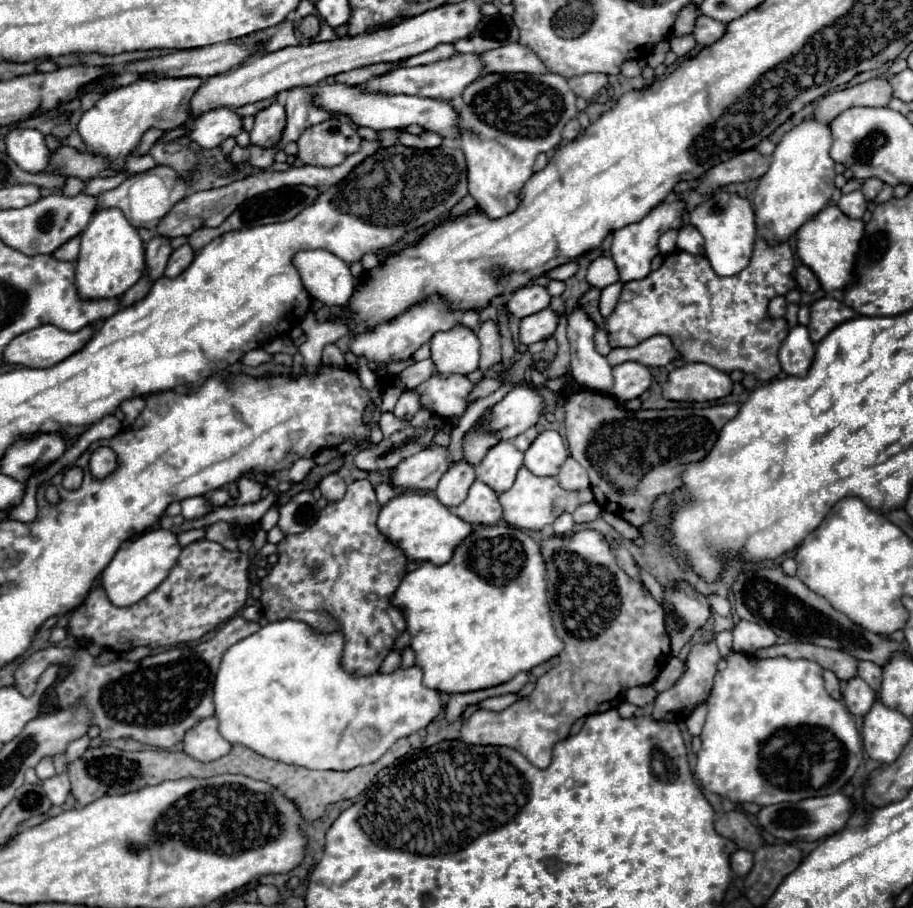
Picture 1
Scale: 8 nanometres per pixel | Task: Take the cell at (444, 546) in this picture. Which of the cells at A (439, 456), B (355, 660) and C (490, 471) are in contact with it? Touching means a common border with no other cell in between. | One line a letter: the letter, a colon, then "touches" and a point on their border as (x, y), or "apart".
A: touches (419, 491)
B: touches (387, 537)
C: apart

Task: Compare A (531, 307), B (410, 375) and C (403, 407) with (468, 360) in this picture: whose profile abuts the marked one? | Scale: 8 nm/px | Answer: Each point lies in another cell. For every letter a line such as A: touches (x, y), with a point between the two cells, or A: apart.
A: apart
B: touches (434, 364)
C: apart

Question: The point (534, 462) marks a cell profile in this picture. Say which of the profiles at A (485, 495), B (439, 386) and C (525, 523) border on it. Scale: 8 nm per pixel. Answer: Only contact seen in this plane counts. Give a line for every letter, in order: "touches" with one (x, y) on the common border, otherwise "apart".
A: apart
B: apart
C: touches (536, 475)

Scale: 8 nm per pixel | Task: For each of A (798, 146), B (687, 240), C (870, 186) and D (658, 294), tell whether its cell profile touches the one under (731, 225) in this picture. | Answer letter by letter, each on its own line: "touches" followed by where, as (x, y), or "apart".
A: touches (754, 218)
B: touches (699, 233)
C: apart
D: touches (730, 275)

